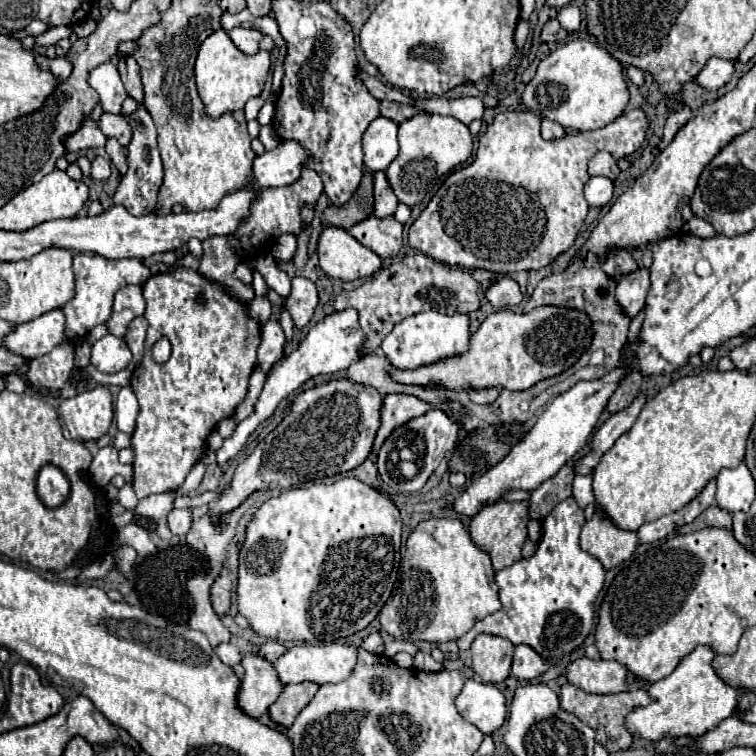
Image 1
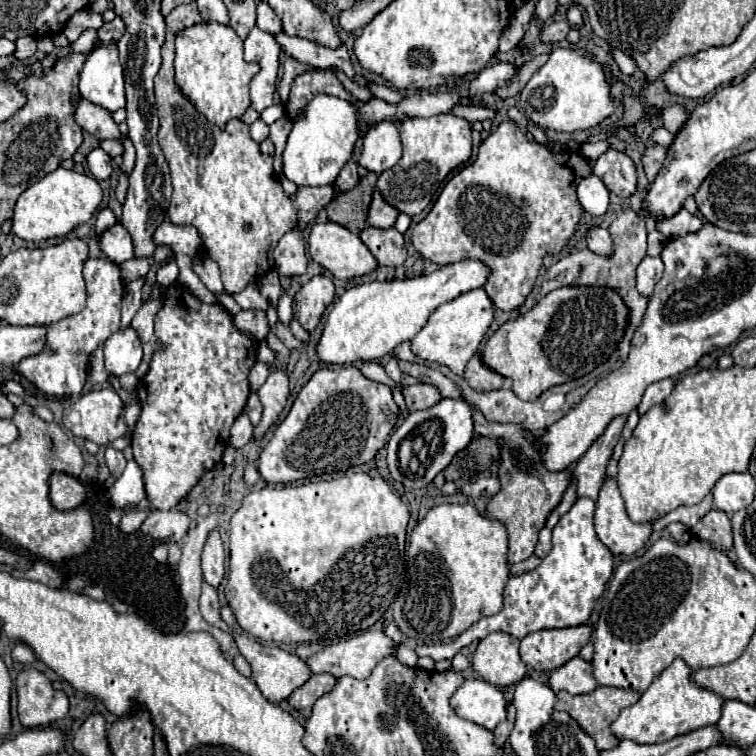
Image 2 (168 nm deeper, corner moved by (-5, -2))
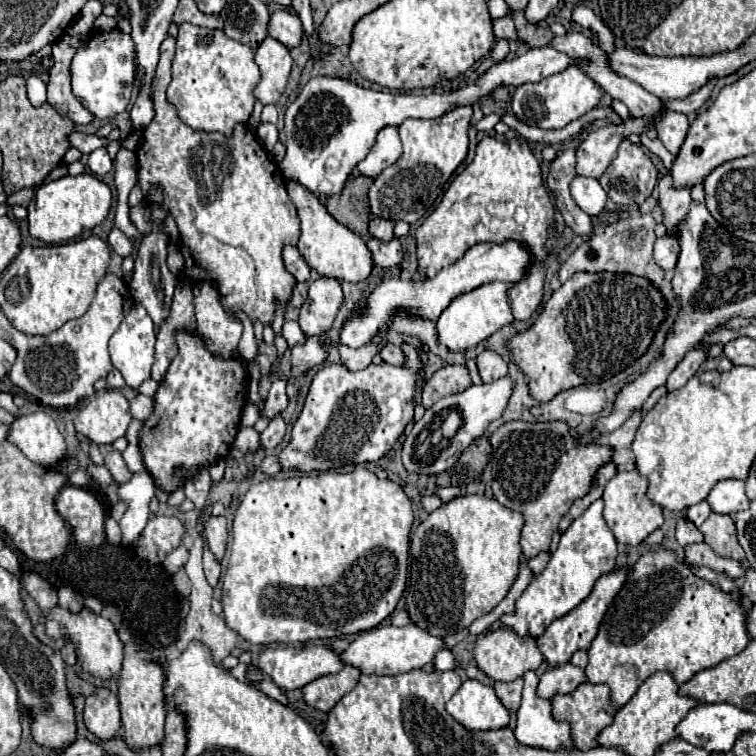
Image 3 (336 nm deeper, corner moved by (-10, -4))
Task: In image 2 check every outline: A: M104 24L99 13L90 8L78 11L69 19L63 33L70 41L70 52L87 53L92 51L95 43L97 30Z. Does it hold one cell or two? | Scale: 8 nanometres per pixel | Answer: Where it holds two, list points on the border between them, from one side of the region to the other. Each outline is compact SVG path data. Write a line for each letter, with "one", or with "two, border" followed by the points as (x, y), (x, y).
A: two, border (96, 30), (89, 28), (70, 43)

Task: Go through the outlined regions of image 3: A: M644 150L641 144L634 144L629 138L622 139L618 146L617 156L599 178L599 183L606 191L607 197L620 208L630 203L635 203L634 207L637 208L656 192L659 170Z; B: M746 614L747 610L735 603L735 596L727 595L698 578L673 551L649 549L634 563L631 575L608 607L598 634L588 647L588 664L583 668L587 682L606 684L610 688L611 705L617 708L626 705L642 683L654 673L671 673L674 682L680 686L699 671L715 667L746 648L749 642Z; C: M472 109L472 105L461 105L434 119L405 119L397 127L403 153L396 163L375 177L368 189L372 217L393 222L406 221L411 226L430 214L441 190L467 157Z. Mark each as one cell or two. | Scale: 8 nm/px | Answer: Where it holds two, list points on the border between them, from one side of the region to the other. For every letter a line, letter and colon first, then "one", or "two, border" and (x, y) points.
A: one
B: one
C: one

